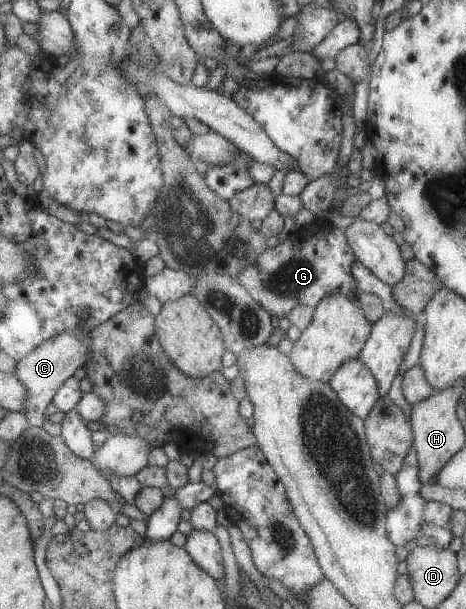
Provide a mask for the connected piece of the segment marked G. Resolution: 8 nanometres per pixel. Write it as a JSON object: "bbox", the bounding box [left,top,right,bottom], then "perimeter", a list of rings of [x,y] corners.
{"bbox":[235,221,356,319],"perimeter":[[[316,221],[297,228],[274,248],[266,247],[253,263],[246,265],[246,268],[239,272],[235,281],[238,281],[266,312],[279,319],[287,316],[295,304],[315,307],[316,303],[330,292],[356,296],[355,280],[349,271],[354,259],[344,231],[333,224]]]}

